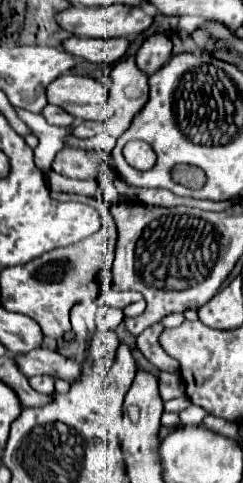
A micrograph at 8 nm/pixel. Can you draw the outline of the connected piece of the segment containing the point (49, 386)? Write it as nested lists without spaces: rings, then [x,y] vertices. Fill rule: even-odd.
[[[36,375],[36,377],[32,377],[32,379],[34,379],[34,389],[36,389],[38,393],[46,393],[46,395],[50,395],[50,393],[54,391],[54,379],[52,379],[52,377]]]

